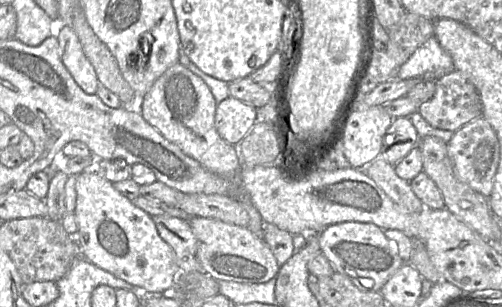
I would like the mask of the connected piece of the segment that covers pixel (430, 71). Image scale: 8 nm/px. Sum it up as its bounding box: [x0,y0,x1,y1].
[397,35,454,81]

